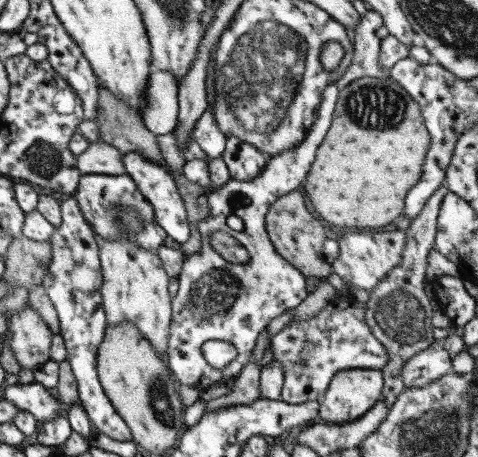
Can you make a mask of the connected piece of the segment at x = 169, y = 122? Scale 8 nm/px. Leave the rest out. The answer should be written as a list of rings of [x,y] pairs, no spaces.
[[[152,70],[143,88],[145,106],[139,116],[147,130],[155,136],[172,132],[177,123],[178,84],[171,71]]]

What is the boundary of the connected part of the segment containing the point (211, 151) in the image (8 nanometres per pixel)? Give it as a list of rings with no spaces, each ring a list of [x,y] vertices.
[[[207,106],[205,111],[191,129],[191,141],[197,142],[199,148],[209,157],[209,159],[221,156],[224,151],[225,138],[223,133],[219,131],[215,119],[213,119],[213,111]]]

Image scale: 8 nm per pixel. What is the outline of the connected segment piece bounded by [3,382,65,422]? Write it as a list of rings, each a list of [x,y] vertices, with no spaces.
[[[35,382],[8,385],[3,390],[3,398],[19,408],[19,411],[29,412],[42,422],[65,414],[59,409],[59,401],[55,400],[46,388]]]

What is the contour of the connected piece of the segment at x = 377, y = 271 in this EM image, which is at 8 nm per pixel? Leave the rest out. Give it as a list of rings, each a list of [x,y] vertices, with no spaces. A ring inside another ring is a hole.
[[[405,227],[397,228],[391,232],[359,232],[358,234],[345,234],[337,239],[339,253],[337,259],[330,265],[330,270],[341,277],[347,288],[353,285],[356,289],[370,292],[385,276],[397,267],[406,247]]]

